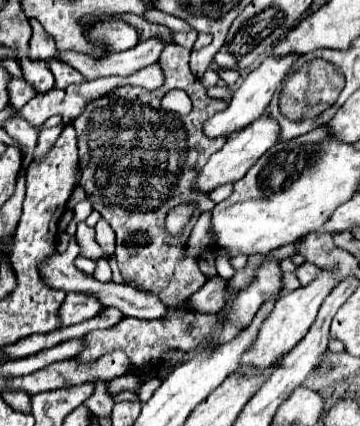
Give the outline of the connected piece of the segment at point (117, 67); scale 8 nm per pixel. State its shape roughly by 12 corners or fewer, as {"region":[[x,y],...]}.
{"region":[[151,37],[129,51],[99,61],[75,51],[59,59],[85,79],[135,73],[159,61],[161,39]]}

